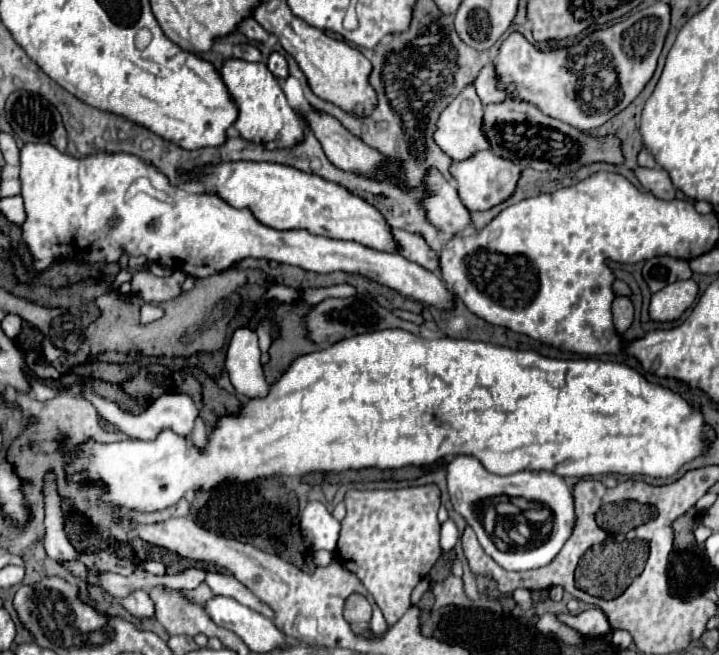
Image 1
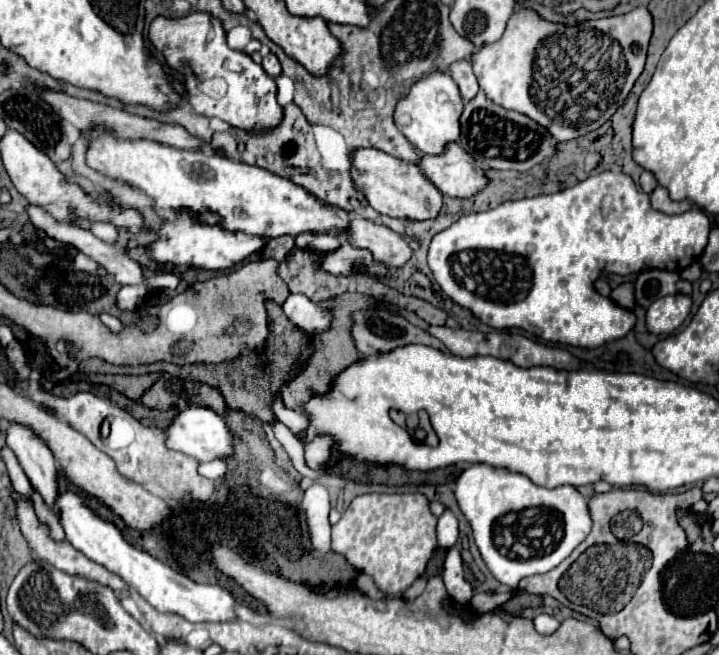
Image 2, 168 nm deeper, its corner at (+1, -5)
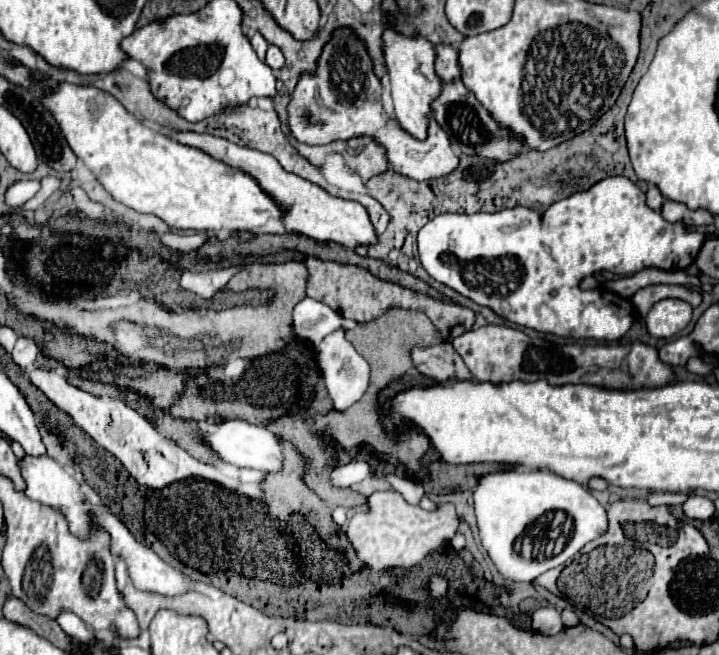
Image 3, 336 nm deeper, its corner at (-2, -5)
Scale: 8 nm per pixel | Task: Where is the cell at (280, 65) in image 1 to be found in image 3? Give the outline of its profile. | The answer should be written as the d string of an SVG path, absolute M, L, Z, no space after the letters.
M269 45L265 63L267 63L267 65L269 65L271 69L273 69L273 71L281 69L281 67L283 67L283 63L285 63L285 59L283 59L283 53L281 53L281 49L279 49L279 47L275 47L275 45Z

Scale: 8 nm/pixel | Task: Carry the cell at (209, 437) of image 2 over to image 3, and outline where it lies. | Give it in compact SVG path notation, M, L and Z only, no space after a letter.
M219 419L215 425L209 425L207 429L203 429L201 437L207 441L213 453L225 463L231 463L235 467L259 469L263 473L281 469L281 443L279 443L281 437L277 437L265 427L251 425L239 419Z

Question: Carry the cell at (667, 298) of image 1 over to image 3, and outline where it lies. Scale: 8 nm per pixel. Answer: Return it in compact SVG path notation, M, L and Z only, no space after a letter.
M663 299L651 307L645 317L647 331L657 339L677 335L691 321L693 307L681 299Z

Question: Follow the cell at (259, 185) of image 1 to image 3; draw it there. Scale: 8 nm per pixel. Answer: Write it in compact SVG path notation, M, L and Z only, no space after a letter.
M59 83L57 91L49 97L41 97L41 101L47 109L51 109L69 147L91 169L97 181L117 201L125 203L127 207L139 213L157 215L169 227L175 229L195 229L201 233L221 229L237 233L255 231L265 225L265 219L281 219L285 215L285 209L279 207L275 199L271 199L271 195L267 195L259 187L255 177L247 175L237 167L227 167L227 163L211 159L211 155L207 155L205 151L181 145L165 137L163 133L139 123L125 111L125 107L113 95L105 91L99 91L95 87L77 87L71 83Z

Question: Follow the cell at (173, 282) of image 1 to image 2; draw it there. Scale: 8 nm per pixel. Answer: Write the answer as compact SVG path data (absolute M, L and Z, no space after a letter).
M30 205L30 207L28 207L28 217L30 217L30 221L32 221L38 229L42 229L48 237L52 237L52 239L56 239L56 241L62 241L62 243L70 243L70 245L74 245L78 251L82 251L84 255L88 255L90 259L98 261L108 273L116 275L116 281L118 281L118 283L122 283L122 285L136 285L136 283L142 283L142 281L144 281L140 265L138 265L136 261L132 261L132 259L126 255L126 245L124 245L122 241L120 241L118 245L110 245L110 243L106 243L106 241L94 237L94 235L92 235L90 231L86 231L86 229L78 229L78 227L72 227L72 225L68 225L68 223L64 223L64 221L54 219L54 217L52 217L46 209L42 209L42 207Z

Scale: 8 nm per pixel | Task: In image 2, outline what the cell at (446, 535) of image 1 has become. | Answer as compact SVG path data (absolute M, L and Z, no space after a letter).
M446 507L438 519L438 545L442 549L450 549L458 541L458 519Z

